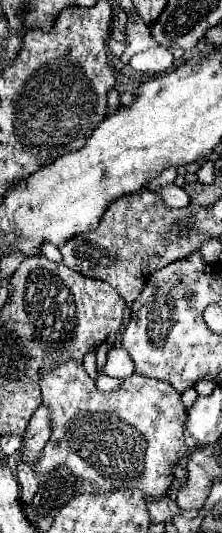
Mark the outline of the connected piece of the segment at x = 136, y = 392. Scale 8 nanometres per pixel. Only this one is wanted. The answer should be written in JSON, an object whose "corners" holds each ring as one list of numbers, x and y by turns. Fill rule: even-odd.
{"corners":[[67,360,59,368,43,372,41,392,43,404,47,404,51,410,51,438,43,450,43,458,33,466,37,472,51,472,57,464,65,464,77,478,79,492,111,492,131,486,139,488,143,496,149,498,161,496,171,488,173,464,185,456,187,448,183,442,185,406,181,402,181,394,169,382,135,372,121,384,119,390,107,394,97,390,95,382,79,362]]}

